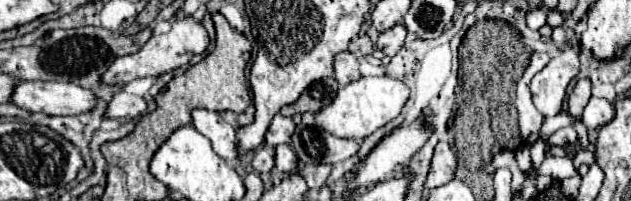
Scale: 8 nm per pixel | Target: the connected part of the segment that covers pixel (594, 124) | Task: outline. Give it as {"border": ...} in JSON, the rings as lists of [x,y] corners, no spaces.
{"border":[[[590,98],[588,106],[584,108],[582,124],[586,128],[600,128],[612,118],[614,118],[614,106],[610,102],[606,102],[604,98]]]}

